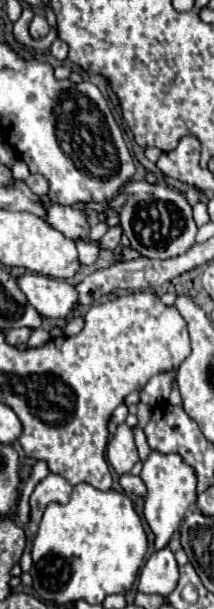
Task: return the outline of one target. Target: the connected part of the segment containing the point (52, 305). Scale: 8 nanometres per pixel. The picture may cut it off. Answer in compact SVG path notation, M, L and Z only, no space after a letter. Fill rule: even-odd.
M22 275L18 277L18 287L30 305L48 319L66 319L78 307L76 287L68 281L44 275Z

